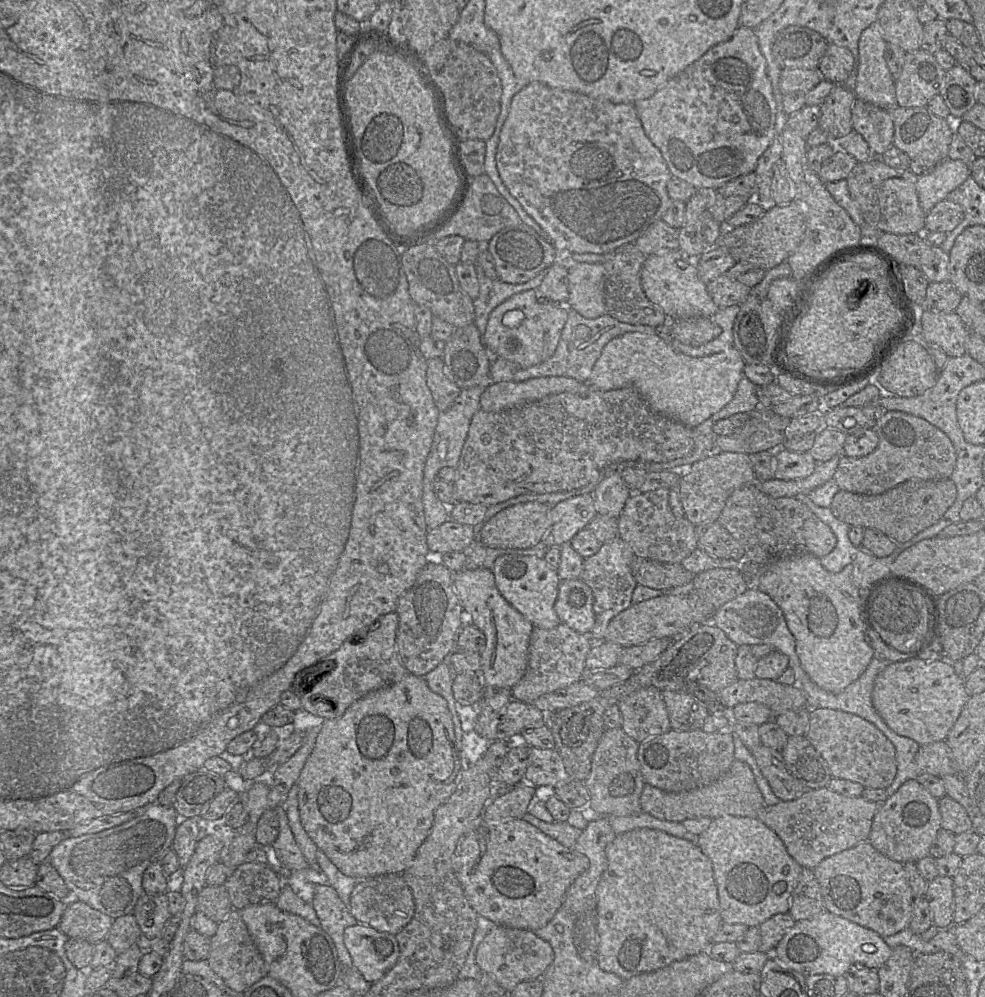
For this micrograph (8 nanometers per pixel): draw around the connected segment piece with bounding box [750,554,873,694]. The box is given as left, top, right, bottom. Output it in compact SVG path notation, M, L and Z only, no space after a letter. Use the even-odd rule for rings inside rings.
M794 554L771 561L762 569L752 587L768 595L782 611L787 627L795 640L795 651L802 669L821 689L838 694L865 671L873 659L867 640L866 615L861 610L860 591L852 583L852 566L839 573L828 572L820 559L811 554Z

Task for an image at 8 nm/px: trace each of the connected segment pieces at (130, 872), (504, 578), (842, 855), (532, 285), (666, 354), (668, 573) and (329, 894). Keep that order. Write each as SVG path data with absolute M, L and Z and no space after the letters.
M156 802L140 810L142 810L141 814L121 825L98 833L78 837L67 836L52 849L47 861L63 878L71 899L82 901L112 919L133 914L137 901L144 893L143 874L150 865L161 862L165 854L172 849L180 818L173 806L162 806Z
M502 555L496 558L491 569L501 595L534 627L552 629L561 623L554 605L558 597L560 577L544 557Z
M869 841L823 859L815 868L824 901L824 911L868 928L881 937L909 928L914 897L904 864L876 850Z
M478 262L474 266L479 282L479 295L473 302L475 312L474 324L482 336L486 330L491 312L498 305L515 294L538 288L548 271L547 269L541 271L535 278L526 283L509 284L487 277Z
M629 332L625 333L622 336L616 337L609 341L606 346L603 348L601 356L599 359L596 361L590 378L588 379L587 382L582 382L582 383L587 383L589 386L591 386L592 389L599 389L601 391L610 391L610 390L616 390L624 387L632 387L636 389L639 394L642 396L642 398L647 402L647 404L658 414L663 415L671 420L674 420L676 422L682 423L688 427L694 428L707 420L709 417L711 417L713 414L721 410L726 404L728 404L738 387L738 384L741 380L741 378L744 375L744 366L745 362L742 359L740 353L738 350L731 346L726 350L723 350L718 353L711 354L709 356L704 356L704 357L691 357L691 356L686 356L683 354L680 354L676 352L675 350L672 349L672 347L663 339L661 338L658 334L648 334L648 333L641 333L641 332Z
M635 557L631 563L632 574L639 585L656 590L666 590L685 585L693 580L693 574L680 563L662 563Z
M328 884L315 887L311 905L319 919L320 927L334 943L342 972L343 969L354 967L344 944L343 934L347 927L356 925L358 921L352 916L337 892Z

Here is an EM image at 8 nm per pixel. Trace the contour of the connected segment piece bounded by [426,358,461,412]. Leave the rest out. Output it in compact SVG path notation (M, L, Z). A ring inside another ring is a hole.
M442 358L428 360L426 382L440 412L449 409L461 392L447 376Z

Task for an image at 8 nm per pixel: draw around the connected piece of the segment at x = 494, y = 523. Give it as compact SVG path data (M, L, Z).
M539 502L517 504L483 523L478 540L490 548L527 549L541 546L550 526L550 506Z

